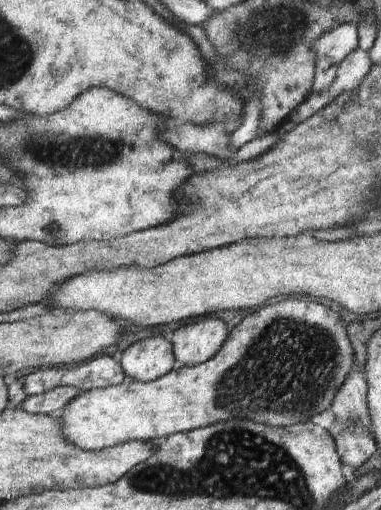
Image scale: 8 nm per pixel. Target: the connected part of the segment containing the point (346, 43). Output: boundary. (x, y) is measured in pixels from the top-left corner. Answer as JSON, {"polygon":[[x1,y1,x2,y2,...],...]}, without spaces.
{"polygon":[[343,23,315,39,313,42,313,53,315,53,313,93,327,91,333,85,339,63,357,47,359,47,359,35,357,25,353,23]]}

